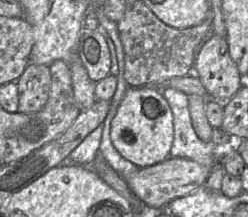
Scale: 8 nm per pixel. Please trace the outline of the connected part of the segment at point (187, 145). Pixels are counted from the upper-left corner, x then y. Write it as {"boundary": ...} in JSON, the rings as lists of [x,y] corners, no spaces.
{"boundary":[[[164,88],[162,95],[173,114],[174,140],[169,158],[190,159],[212,169],[216,163],[214,144],[203,142],[197,136],[190,117],[188,95],[173,88]]]}

